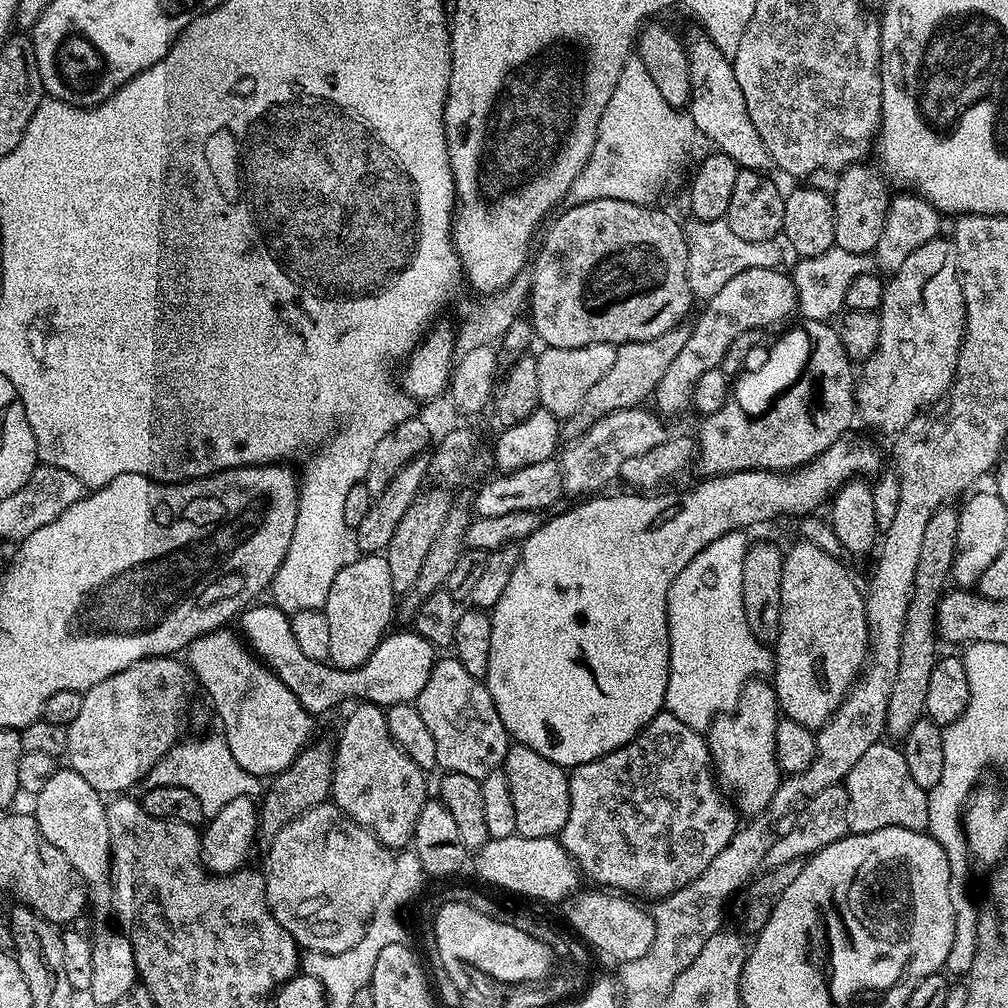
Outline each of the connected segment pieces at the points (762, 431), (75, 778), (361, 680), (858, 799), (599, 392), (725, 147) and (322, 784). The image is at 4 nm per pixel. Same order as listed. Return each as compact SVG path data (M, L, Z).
M804 320L802 327L808 334L808 354L802 368L798 370L798 378L791 382L786 390L778 393L778 396L764 405L759 412L747 411L733 396L729 397L721 408L714 410L714 414L699 421L698 468L700 464L705 477L726 476L730 472L745 472L755 468L767 472L798 468L834 446L834 442L838 442L838 438L851 429L848 427L852 424L852 416L854 420L857 415L854 364L842 346L840 333L831 323L823 320Z
M67 766L57 767L56 773L46 781L46 786L42 786L42 790L35 793L36 809L34 815L38 826L42 830L42 834L46 838L46 842L58 846L58 850L62 850L62 854L66 854L66 862L70 862L70 866L74 866L74 870L84 880L84 884L88 888L88 903L90 905L90 916L92 912L92 932L90 931L90 939L92 941L92 957L94 958L92 977L90 978L90 986L87 995L92 996L92 1000L96 1004L104 1004L111 1006L114 1002L118 1002L118 998L122 998L127 992L137 987L138 977L136 975L136 963L134 962L134 950L132 944L123 932L112 928L107 924L108 915L113 915L112 906L112 851L110 850L110 826L108 825L108 810L106 800L101 793L94 790L94 786L90 786L90 782L86 782L86 778L82 778L82 774L78 774L74 769Z
M271 602L251 605L241 613L241 635L249 649L298 698L306 711L314 716L326 712L348 698L387 708L390 705L413 703L426 686L436 661L436 650L414 630L391 631L380 640L371 658L358 668L339 668L329 661L309 658L295 641L289 613Z
M887 742L870 746L854 770L850 770L846 781L848 789L848 826L853 833L873 832L890 826L906 830L923 832L928 827L930 810L928 793L914 778L910 778L910 769L906 767L906 758L899 747Z
M681 322L666 330L666 334L658 334L658 338L619 345L614 366L606 370L606 375L599 382L594 382L594 387L586 394L586 398L582 398L582 406L578 406L578 410L574 410L574 414L570 414L568 419L563 421L563 435L568 438L578 437L587 428L594 426L594 422L606 418L606 414L643 405L644 399L647 396L649 399L655 393L658 382L662 382L662 374L670 370L676 355L686 347L691 333L692 324Z
M699 35L692 41L689 39L686 44L692 86L687 115L691 116L697 133L701 137L705 136L715 151L734 158L740 169L749 168L755 172L767 173L773 167L772 156L766 150L766 142L762 142L762 134L758 134L754 121L750 118L750 110L746 110L746 98L742 98L742 86L738 86L731 59L724 56L707 35Z
M309 743L308 747L296 755L292 765L271 777L269 784L272 785L269 788L267 785L258 804L258 836L261 841L270 842L276 837L278 830L285 828L291 820L331 797L334 748L331 743L316 743Z

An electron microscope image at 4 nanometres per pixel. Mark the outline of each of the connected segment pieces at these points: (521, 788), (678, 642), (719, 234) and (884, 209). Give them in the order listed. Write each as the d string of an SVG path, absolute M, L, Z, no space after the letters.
M518 743L509 747L502 770L506 774L506 782L510 782L514 815L518 821L516 835L526 838L559 837L570 814L568 772L550 762L550 758L542 758L538 750L530 750L530 746Z
M743 531L728 532L722 538L718 538L714 542L710 542L710 546L702 549L697 556L689 562L686 570L682 570L682 574L678 574L674 578L674 582L668 591L668 637L670 638L670 670L668 671L668 685L666 686L666 698L664 699L664 708L670 714L674 714L674 718L678 718L678 722L686 722L686 726L690 726L694 731L701 734L707 733L708 727L712 721L721 714L727 714L736 707L736 703L740 701L740 691L744 688L749 680L755 680L763 677L765 674L771 673L774 668L774 656L765 645L750 630L750 626L746 622L746 614L742 606L742 562L748 553L750 543L749 537L746 538Z
M689 219L684 228L684 237L688 243L688 281L693 297L697 301L706 302L734 278L734 274L742 274L742 270L755 268L780 268L780 248L776 240L766 242L746 242L730 230L727 219L714 222L702 222Z
M857 162L839 173L838 190L831 196L836 219L835 247L850 250L859 256L875 253L878 238L882 238L884 220L888 217L890 203L890 191L888 192L887 186L884 185L883 178L866 165L867 163Z

